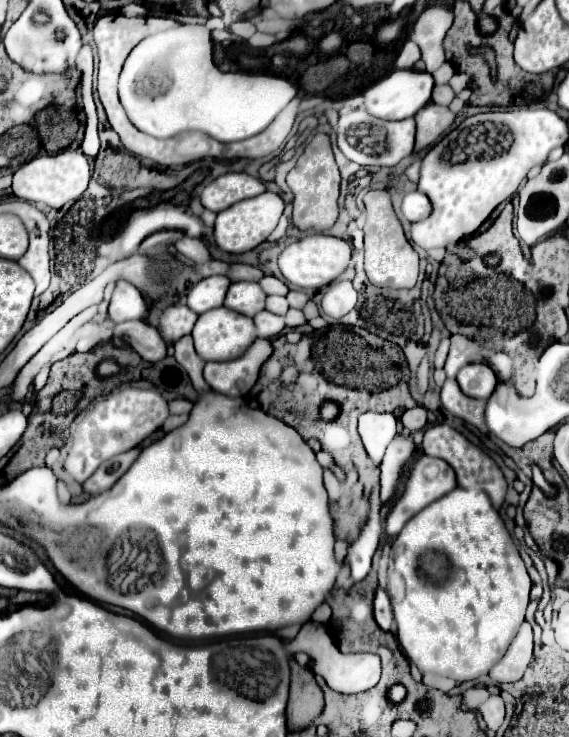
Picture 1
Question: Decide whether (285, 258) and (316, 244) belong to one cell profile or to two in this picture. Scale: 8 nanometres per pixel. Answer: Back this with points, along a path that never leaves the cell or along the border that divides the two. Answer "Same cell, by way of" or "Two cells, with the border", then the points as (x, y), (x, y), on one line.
Same cell, by way of (300, 254)

